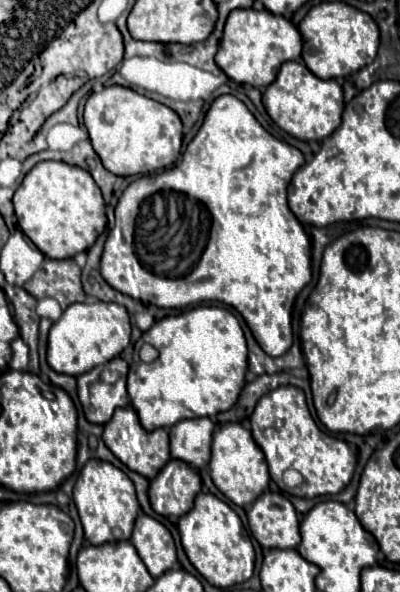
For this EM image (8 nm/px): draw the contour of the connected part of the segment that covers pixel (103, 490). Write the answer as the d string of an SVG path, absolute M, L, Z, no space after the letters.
M89 459L77 477L73 499L79 511L83 529L85 529L85 539L91 545L125 541L131 537L135 517L139 515L139 503L137 503L135 487L131 479L121 469L113 467L107 461Z

